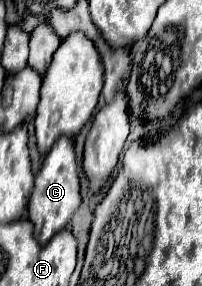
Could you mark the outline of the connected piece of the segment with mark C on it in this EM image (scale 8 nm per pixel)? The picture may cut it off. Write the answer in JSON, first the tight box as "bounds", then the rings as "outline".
{"bounds":[27,136,81,246],"outline":[[[63,136],[55,142],[51,152],[45,156],[41,170],[35,176],[35,186],[33,186],[33,192],[31,192],[31,198],[29,198],[27,216],[33,224],[35,240],[41,246],[45,246],[59,230],[63,230],[67,226],[67,222],[71,220],[71,216],[73,216],[73,212],[77,210],[79,204],[81,204],[81,194],[79,194],[75,150],[73,150],[73,142],[67,136]]]}

